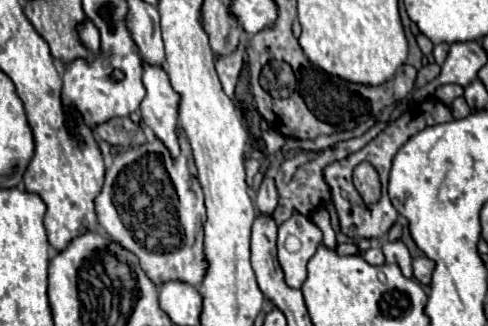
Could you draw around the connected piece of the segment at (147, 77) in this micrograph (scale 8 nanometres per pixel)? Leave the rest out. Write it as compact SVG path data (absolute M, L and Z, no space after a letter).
M142 62L144 66L144 74L142 74L142 82L146 88L146 96L140 104L140 114L142 114L142 122L152 128L154 136L158 140L162 140L162 144L166 144L166 148L170 150L170 156L178 156L180 154L180 144L178 144L178 104L180 104L180 96L178 92L174 92L166 72L162 66L152 66Z

